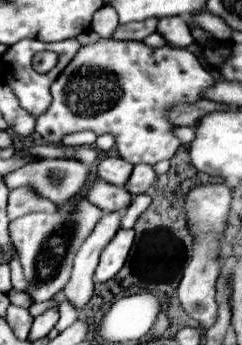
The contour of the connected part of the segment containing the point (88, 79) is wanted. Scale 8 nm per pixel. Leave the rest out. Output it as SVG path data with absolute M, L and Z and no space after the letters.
M97 40L83 46L77 56L67 64L59 78L51 86L53 102L37 118L35 130L51 144L59 144L61 136L93 130L97 136L111 134L115 138L119 156L133 165L149 164L154 166L161 160L169 160L179 148L179 138L171 134L171 124L165 118L165 110L177 102L199 100L199 92L215 84L213 76L199 64L197 56L185 48L151 48L145 42L135 40Z

